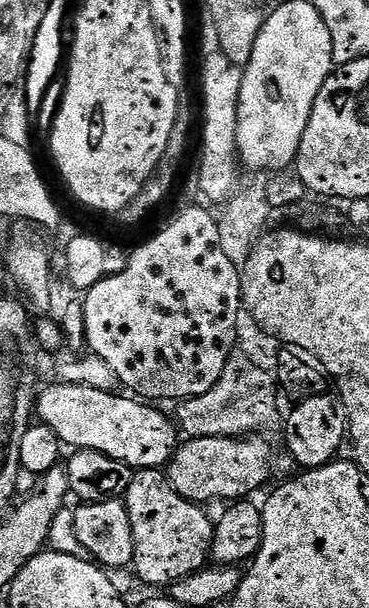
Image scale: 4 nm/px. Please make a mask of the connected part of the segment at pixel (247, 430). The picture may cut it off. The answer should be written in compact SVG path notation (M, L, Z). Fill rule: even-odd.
M236 353L231 356L231 360L227 362L225 365L225 373L221 373L221 377L217 381L217 385L213 385L213 389L209 389L209 393L201 393L197 397L193 397L192 399L184 399L182 402L178 404L179 407L179 419L178 422L181 424L183 422L183 427L188 432L186 433L191 437L198 437L201 435L225 435L228 437L246 437L252 433L262 432L264 429L262 427L267 427L271 422L274 421L275 418L279 415L279 399L281 400L280 392L277 390L277 379L274 374L271 375L266 371L265 368L262 367L259 363L254 363L253 360L250 359L247 355L242 355L242 353Z

